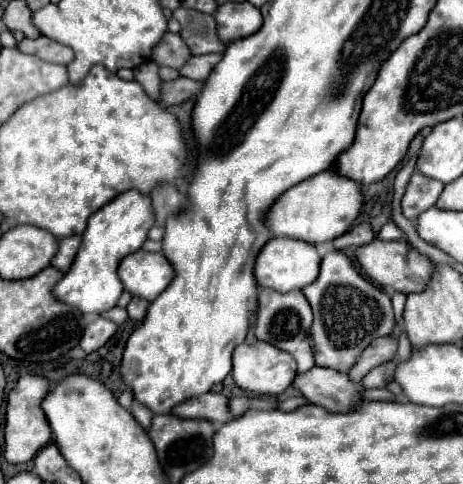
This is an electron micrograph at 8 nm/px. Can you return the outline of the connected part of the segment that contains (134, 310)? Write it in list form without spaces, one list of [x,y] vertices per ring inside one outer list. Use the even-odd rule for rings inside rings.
[[[132,297],[132,301],[126,307],[130,319],[134,319],[134,321],[142,321],[146,315],[146,309],[148,309],[148,301],[142,297]]]

